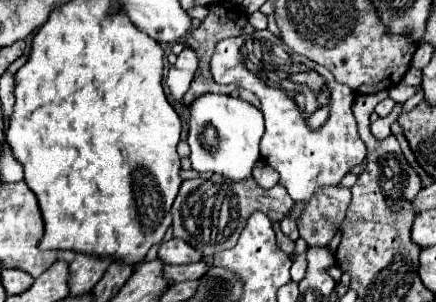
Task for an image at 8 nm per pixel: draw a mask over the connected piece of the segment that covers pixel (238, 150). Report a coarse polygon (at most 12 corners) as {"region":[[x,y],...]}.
{"region":[[222,94],[190,108],[190,162],[232,182],[260,160],[260,110]]}

